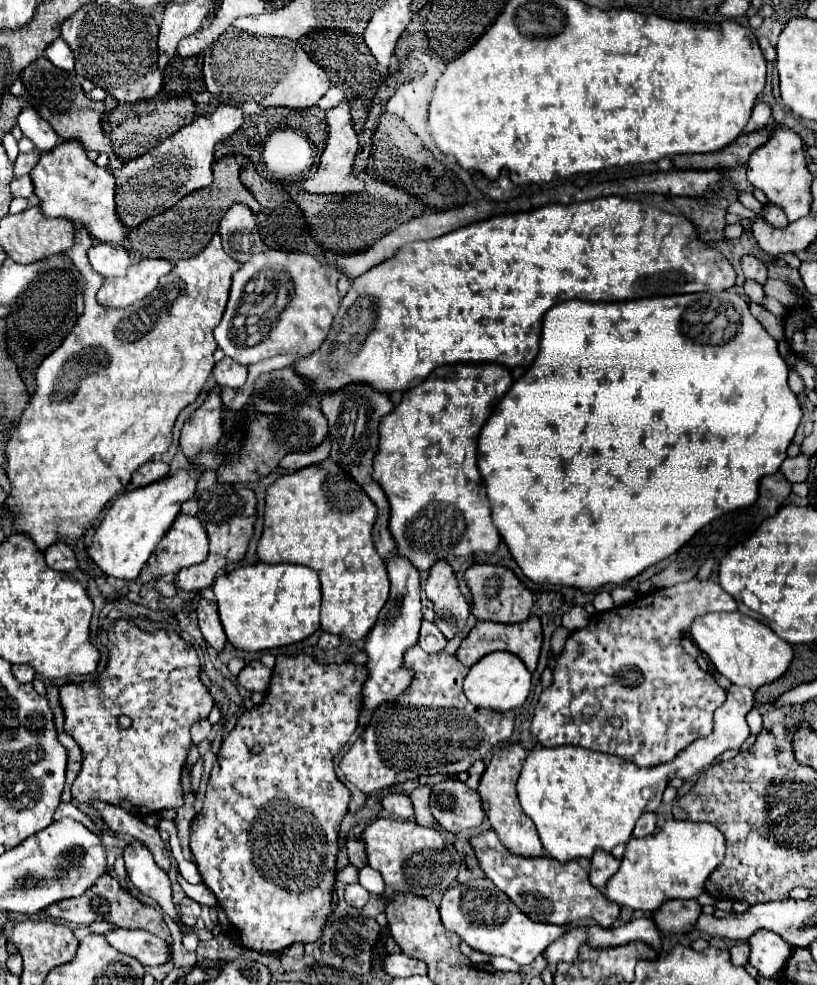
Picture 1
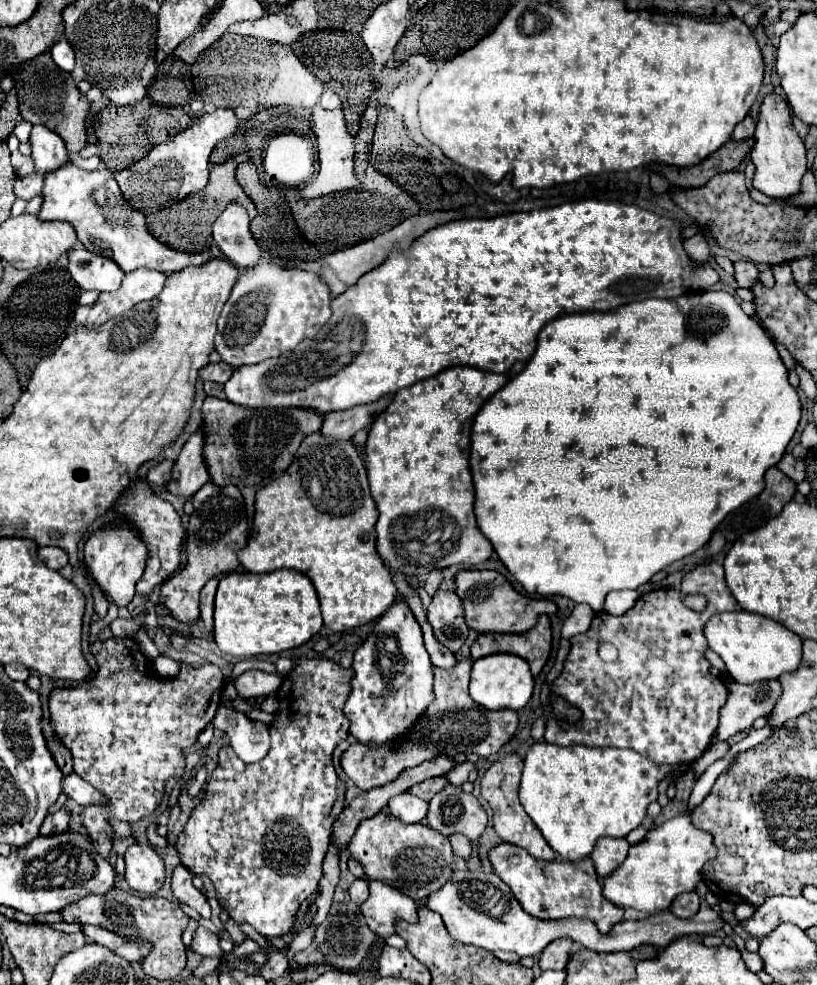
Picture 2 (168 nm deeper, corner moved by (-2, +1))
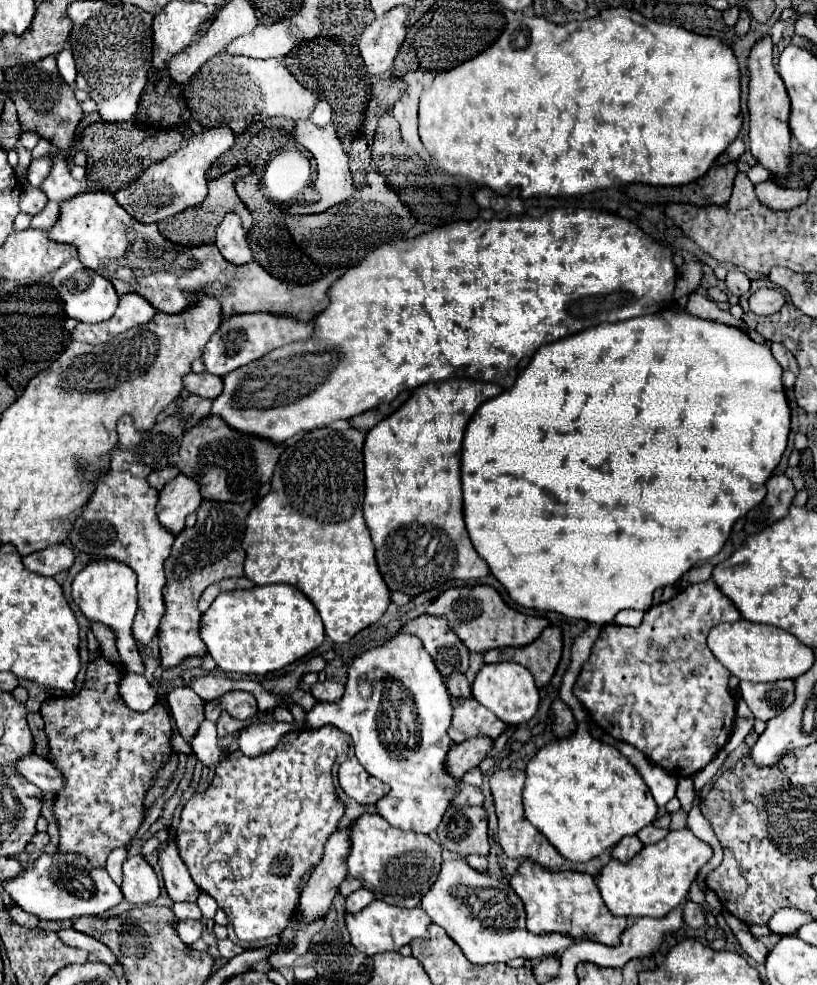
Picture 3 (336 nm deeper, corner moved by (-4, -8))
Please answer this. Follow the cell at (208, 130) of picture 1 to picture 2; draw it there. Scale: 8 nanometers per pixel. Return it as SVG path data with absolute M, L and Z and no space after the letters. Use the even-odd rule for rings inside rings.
M215 109L211 115L195 119L183 133L175 135L171 141L155 145L155 149L133 163L133 167L115 173L123 197L133 209L139 209L143 215L151 215L185 199L189 193L203 189L209 181L209 155L213 147L235 131L237 117L231 109Z

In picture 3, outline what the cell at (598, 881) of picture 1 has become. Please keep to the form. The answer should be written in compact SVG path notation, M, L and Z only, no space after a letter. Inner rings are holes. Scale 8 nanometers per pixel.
M625 836L625 838L621 838L621 840L615 844L615 848L613 848L613 852L611 852L611 858L619 860L621 864L625 864L625 862L629 862L641 848L643 848L643 844L639 842L637 836Z

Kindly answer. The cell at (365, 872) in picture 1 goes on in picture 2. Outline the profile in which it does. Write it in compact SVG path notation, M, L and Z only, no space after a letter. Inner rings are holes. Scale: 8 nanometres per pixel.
M369 881L369 887L371 895L361 905L361 913L377 937L387 939L389 935L393 935L395 923L399 919L407 923L417 923L419 905L411 897L379 881Z

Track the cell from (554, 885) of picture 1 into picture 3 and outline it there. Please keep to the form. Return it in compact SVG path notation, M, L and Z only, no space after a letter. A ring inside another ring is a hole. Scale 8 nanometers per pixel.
M523 860L515 874L509 880L511 888L525 904L527 928L531 932L563 932L573 938L589 936L589 940L617 946L621 932L627 928L625 918L615 918L603 904L599 888L591 874L581 872L551 872L543 866L537 866L533 860Z

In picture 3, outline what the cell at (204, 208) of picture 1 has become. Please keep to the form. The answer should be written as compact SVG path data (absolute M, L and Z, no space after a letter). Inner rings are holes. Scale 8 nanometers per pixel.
M227 172L215 180L209 182L209 194L207 198L197 204L197 206L191 206L187 208L185 212L179 212L175 216L171 216L169 220L161 220L159 222L159 232L161 236L165 236L169 242L177 244L177 246L203 246L203 244L213 244L213 236L215 236L215 230L217 230L217 224L221 224L221 220L225 218L225 214L229 212L235 212L237 216L241 216L243 220L243 228L249 230L251 228L251 212L247 210L247 206L241 202L241 198L237 196L235 192L235 174L233 172Z

